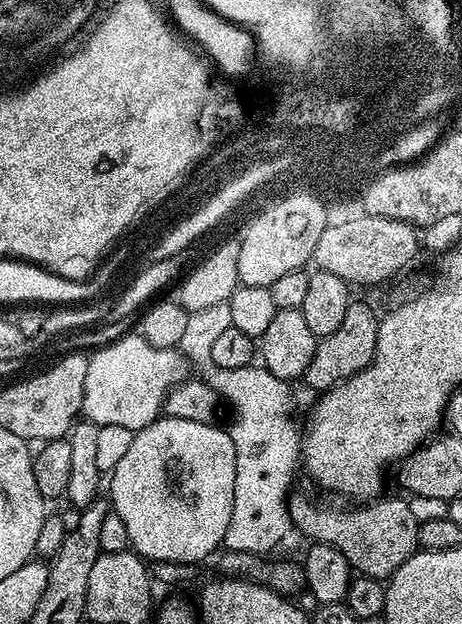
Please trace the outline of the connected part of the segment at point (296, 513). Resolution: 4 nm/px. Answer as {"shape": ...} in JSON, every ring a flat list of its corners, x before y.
{"shape":[[293,490,288,496,288,515,293,528,312,543,334,545,350,561,353,572,371,579,387,581,420,547,418,529,421,520,416,519,409,500,381,497,363,505,345,505,336,497,311,499,304,491]]}

